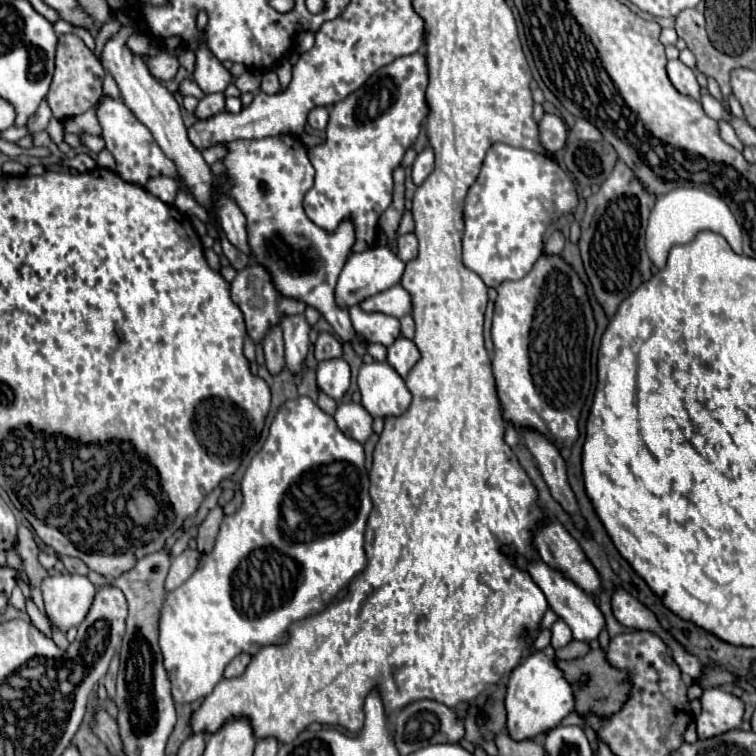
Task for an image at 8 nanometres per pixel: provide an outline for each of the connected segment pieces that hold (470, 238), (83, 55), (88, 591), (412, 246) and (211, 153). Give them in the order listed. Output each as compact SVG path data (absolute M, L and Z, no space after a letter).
M495 143L487 151L481 173L465 199L465 235L463 235L463 265L475 271L487 287L497 287L509 279L521 279L529 273L535 261L543 255L543 239L549 225L561 215L575 211L579 203L577 191L569 175L549 157L527 149L517 149L505 143Z
M73 33L59 35L57 55L55 55L55 75L53 75L51 89L47 93L47 103L53 111L53 117L63 123L65 119L81 115L89 107L93 107L101 97L103 77L105 77L105 69L101 67L99 59L77 35Z
M71 573L45 577L41 591L51 623L55 623L63 631L77 627L79 621L83 621L95 595L95 587L85 575Z
M407 233L407 235L401 235L399 239L397 239L397 245L399 245L399 253L397 253L397 257L401 259L401 261L411 261L415 255L417 255L417 237L415 237L415 233Z
M213 145L213 147L209 147L209 149L203 151L203 159L205 159L209 165L213 165L215 161L223 159L227 153L229 153L227 147L223 147L223 145Z

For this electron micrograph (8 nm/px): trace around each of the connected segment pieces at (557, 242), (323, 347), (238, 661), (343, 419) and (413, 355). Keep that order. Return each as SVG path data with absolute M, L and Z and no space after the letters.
M553 231L549 235L549 239L545 241L545 255L551 257L551 255L561 255L563 251L563 235L561 231Z
M319 333L319 339L315 343L315 359L327 361L335 357L341 357L341 343L329 333Z
M241 653L241 655L237 655L227 667L225 667L225 677L227 679L231 679L231 677L239 677L243 671L245 671L245 667L247 667L247 663L251 661L251 655L247 655L247 653Z
M339 403L333 417L337 421L337 427L347 437L351 437L359 443L365 443L369 439L369 435L373 433L373 429L371 429L373 417L359 403Z
M397 337L391 347L387 347L387 363L401 375L407 377L411 367L419 361L419 351L413 341Z

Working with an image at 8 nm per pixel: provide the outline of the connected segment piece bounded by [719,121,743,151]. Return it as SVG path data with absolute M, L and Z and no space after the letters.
M721 121L719 123L719 131L721 131L721 139L725 141L725 143L729 143L731 147L735 147L735 149L743 149L743 143L739 141L739 137L737 137L737 133L735 133L735 129L729 125L729 123L725 123L725 121Z

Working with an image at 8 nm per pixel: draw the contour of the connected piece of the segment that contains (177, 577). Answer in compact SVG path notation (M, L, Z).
M185 549L171 563L171 573L167 575L167 591L173 591L183 581L187 581L201 563L201 553L197 549Z

